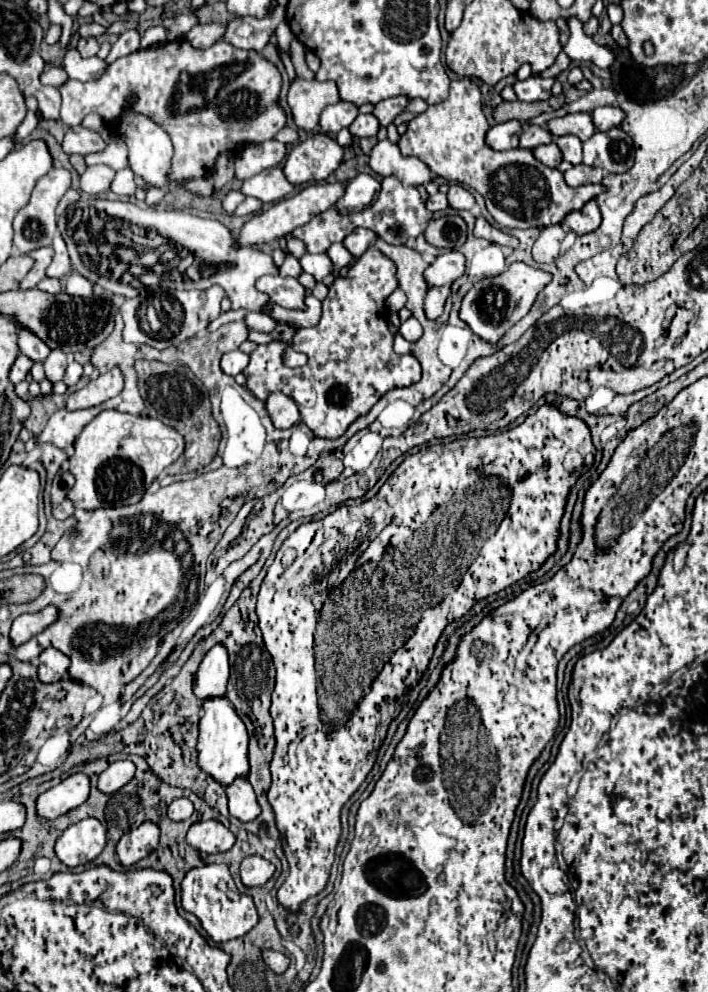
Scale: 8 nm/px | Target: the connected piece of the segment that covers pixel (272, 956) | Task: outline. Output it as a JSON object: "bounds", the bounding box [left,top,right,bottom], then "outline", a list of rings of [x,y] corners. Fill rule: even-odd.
{"bounds":[263,949,289,973],"outline":[[[265,949],[265,951],[263,951],[263,961],[265,961],[275,973],[285,973],[287,967],[289,967],[289,957],[287,957],[285,953],[271,951],[271,949]]]}

